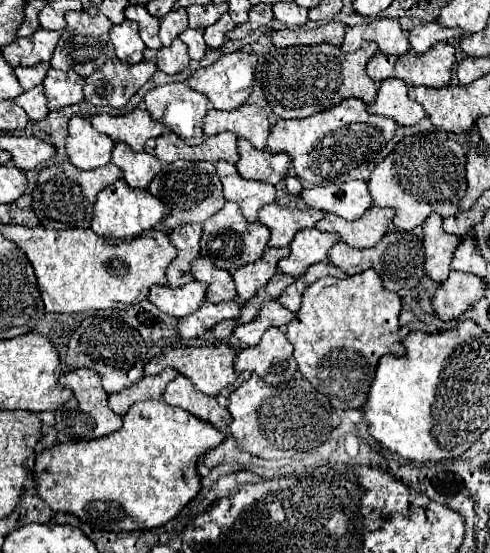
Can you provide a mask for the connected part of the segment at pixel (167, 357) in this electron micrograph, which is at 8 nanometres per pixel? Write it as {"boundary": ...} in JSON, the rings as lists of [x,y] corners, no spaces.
{"boundary":[[[220,344],[220,346],[180,346],[180,348],[168,348],[164,352],[158,352],[150,362],[144,366],[146,376],[154,376],[164,368],[176,368],[180,374],[192,378],[194,386],[208,394],[208,396],[218,396],[224,388],[232,386],[236,382],[236,372],[234,372],[234,358],[236,350],[230,344]]]}

